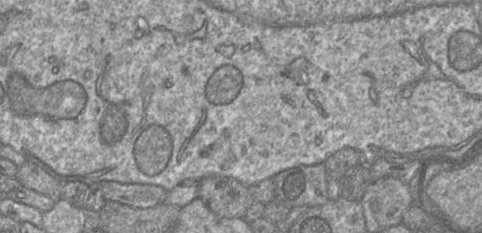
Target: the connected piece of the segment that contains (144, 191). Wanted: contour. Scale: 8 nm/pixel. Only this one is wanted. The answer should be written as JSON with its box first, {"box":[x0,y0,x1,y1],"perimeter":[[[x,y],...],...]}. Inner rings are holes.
{"box":[101,181,168,208],"perimeter":[[[101,181],[105,200],[120,202],[136,208],[154,207],[165,201],[168,191],[152,184]]]}

